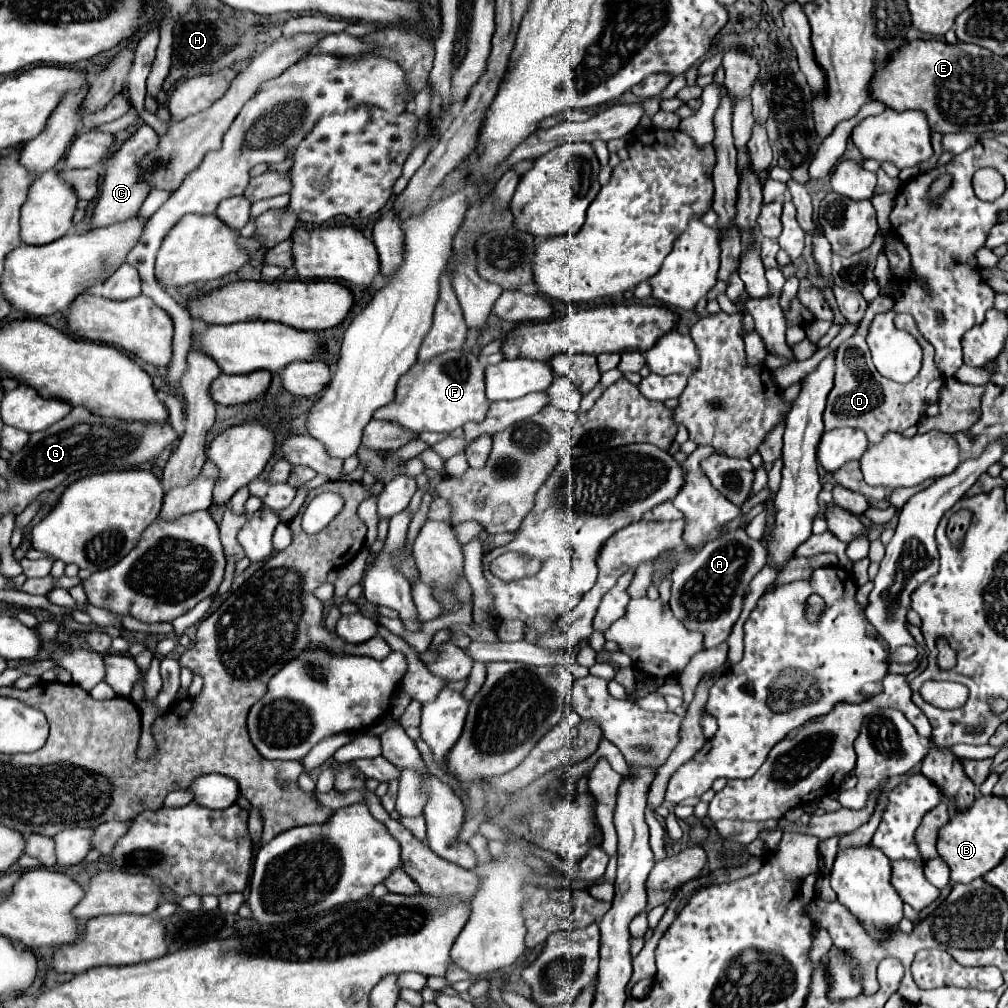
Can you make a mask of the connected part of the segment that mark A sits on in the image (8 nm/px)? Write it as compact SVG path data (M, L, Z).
M739 528L709 542L691 560L681 562L671 572L671 612L687 630L703 634L703 648L713 648L729 638L731 626L739 618L749 582L767 562L765 556L761 540L747 538L745 530Z

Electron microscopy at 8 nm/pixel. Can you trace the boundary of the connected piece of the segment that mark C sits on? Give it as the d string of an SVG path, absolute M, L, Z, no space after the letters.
M147 124L139 126L137 132L105 162L105 178L101 182L99 188L99 198L93 210L93 218L91 218L91 228L95 226L107 226L111 222L121 222L131 218L133 214L137 214L137 210L141 208L143 200L149 194L149 186L147 182L141 180L139 176L139 162L151 154L155 148L159 146L159 136L155 134L153 128L149 128Z

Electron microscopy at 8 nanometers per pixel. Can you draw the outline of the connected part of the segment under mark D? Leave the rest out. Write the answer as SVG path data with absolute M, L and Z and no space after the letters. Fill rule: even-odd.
M877 296L869 304L863 320L859 322L857 334L851 336L849 340L845 340L837 348L835 386L829 392L827 408L823 414L825 430L833 430L839 426L861 428L865 432L865 436L869 438L869 442L879 442L879 438L885 432L903 432L909 426L915 426L925 416L925 410L939 400L939 390L945 380L933 362L933 348L929 344L927 344L927 352L923 352L923 366L909 384L895 384L895 382L883 378L871 362L871 354L869 354L869 346L867 346L869 326L877 314L891 310L893 306L895 306L895 300L891 296Z

